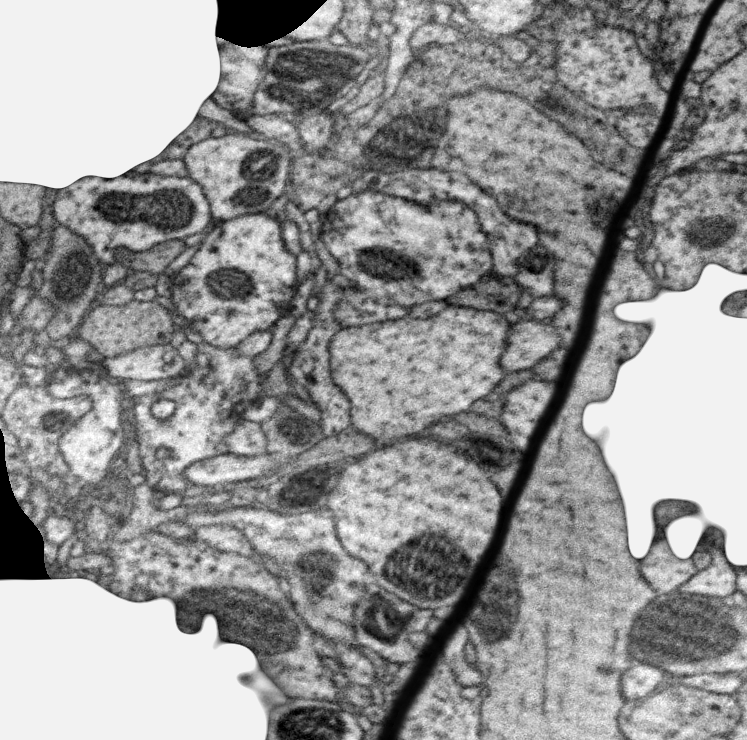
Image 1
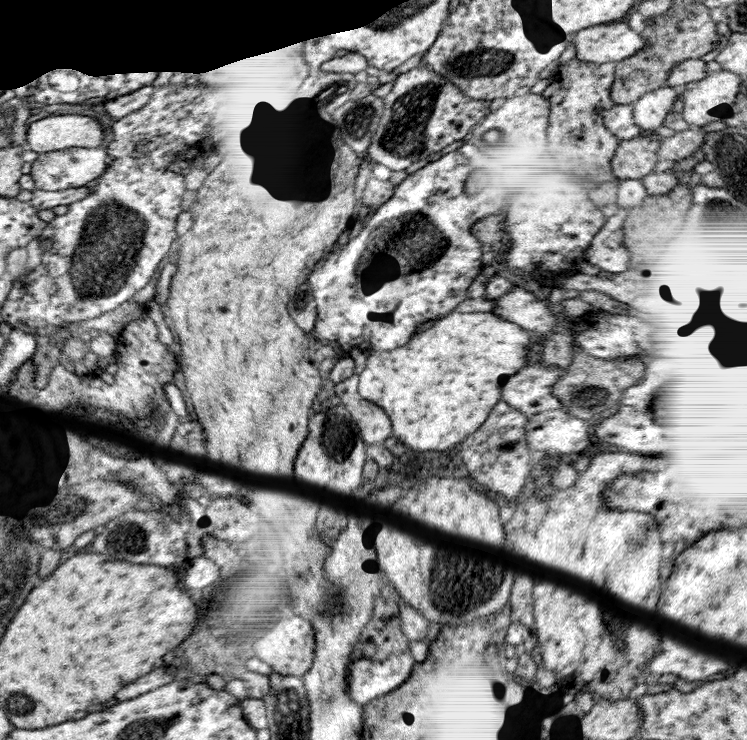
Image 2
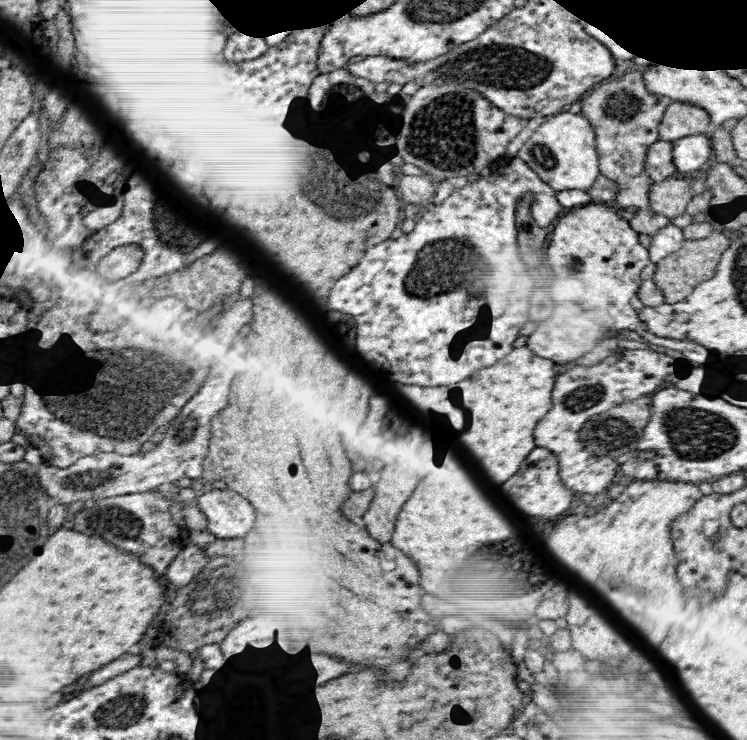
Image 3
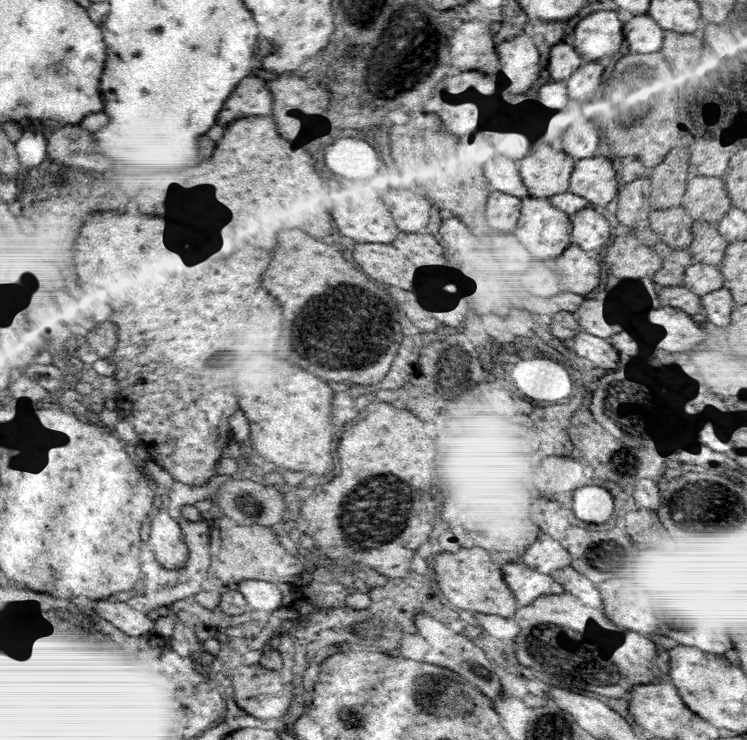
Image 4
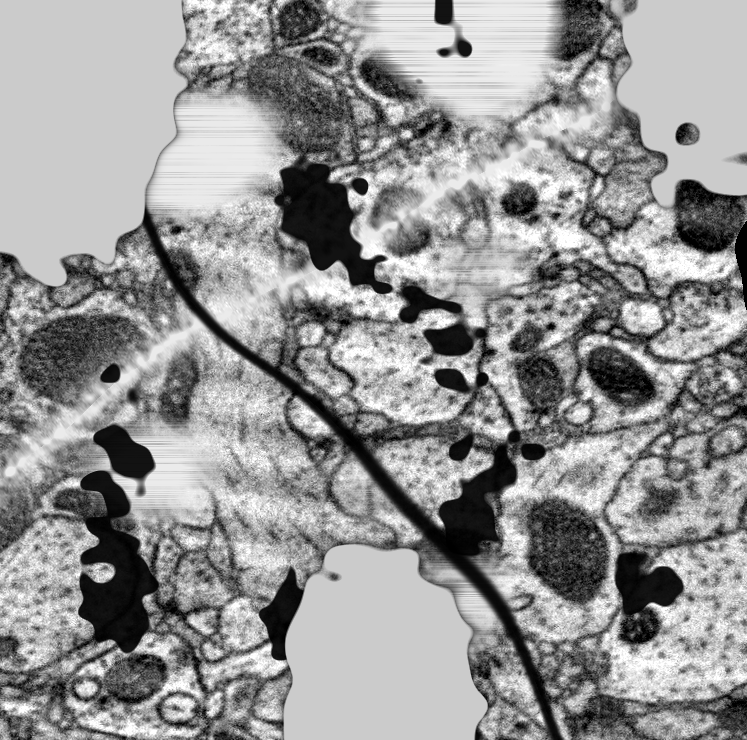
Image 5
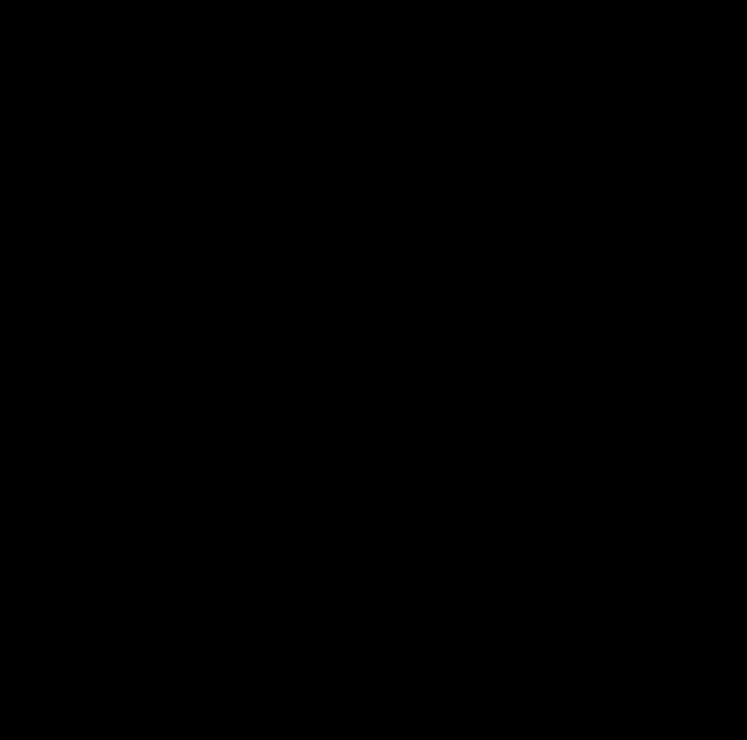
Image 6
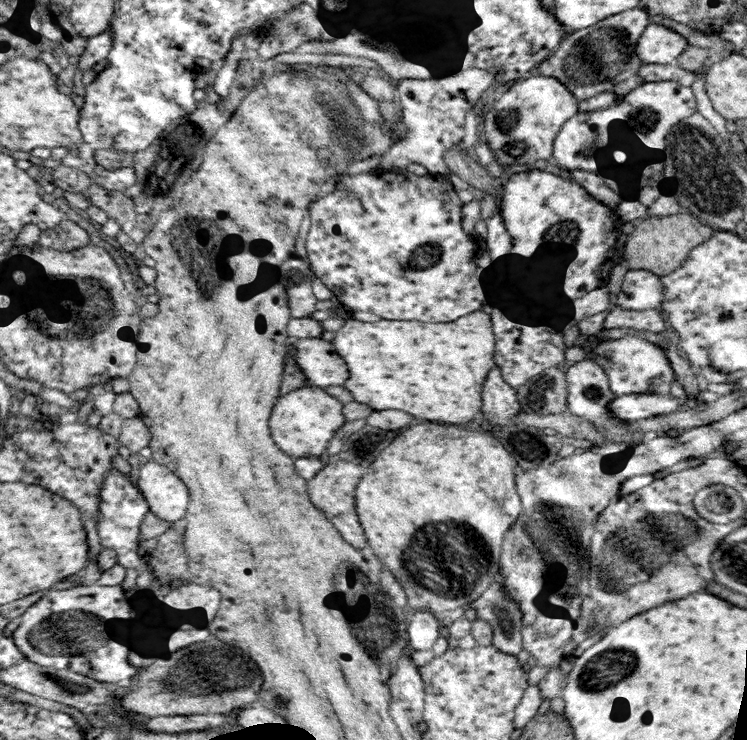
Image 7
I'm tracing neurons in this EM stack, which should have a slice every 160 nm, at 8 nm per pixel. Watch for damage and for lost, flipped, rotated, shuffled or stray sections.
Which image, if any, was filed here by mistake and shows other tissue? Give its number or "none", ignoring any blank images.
4

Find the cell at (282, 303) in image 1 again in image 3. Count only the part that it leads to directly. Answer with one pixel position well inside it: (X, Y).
(596, 259)

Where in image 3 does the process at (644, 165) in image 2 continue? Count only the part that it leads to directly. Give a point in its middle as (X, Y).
(669, 200)

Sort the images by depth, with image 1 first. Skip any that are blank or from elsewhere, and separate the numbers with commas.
1, 7, 5, 3, 2

